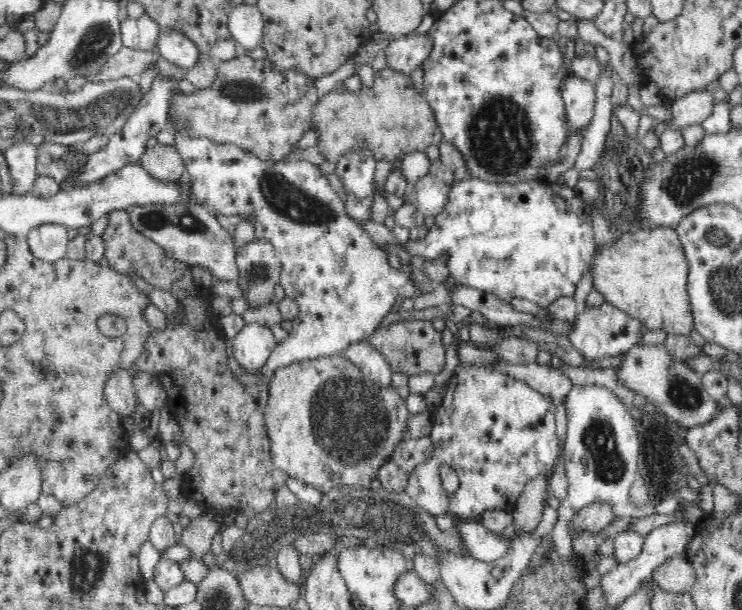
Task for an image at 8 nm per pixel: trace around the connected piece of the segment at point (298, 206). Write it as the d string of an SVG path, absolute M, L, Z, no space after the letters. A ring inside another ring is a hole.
M176 128L176 150L190 174L190 192L196 202L207 208L212 215L240 214L242 218L256 216L256 236L258 240L269 242L275 251L280 263L280 285L286 292L286 297L296 301L299 308L302 328L296 328L286 340L278 343L266 364L251 372L251 378L265 378L281 366L288 366L294 361L341 354L346 346L366 341L377 332L383 318L393 309L398 296L422 296L405 268L392 268L388 254L346 214L340 196L330 188L326 176L322 176L320 170L310 162L274 161L274 164L270 164L269 159L260 159L244 147L222 144L192 134L188 136L184 128Z

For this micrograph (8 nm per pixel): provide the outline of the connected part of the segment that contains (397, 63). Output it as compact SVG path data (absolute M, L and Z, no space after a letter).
M406 35L405 37L393 37L387 46L387 66L394 71L410 75L410 73L422 66L424 60L432 53L434 40L428 35Z

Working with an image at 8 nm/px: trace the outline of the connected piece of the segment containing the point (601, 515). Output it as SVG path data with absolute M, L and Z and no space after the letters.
M608 502L588 503L569 522L570 533L576 533L577 530L588 530L588 533L597 536L597 533L615 517L613 512L614 508Z

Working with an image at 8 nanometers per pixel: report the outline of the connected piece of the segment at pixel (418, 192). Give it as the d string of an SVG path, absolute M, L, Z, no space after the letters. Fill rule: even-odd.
M426 174L414 183L414 187L408 195L408 201L425 217L440 214L446 206L450 185L436 176Z

